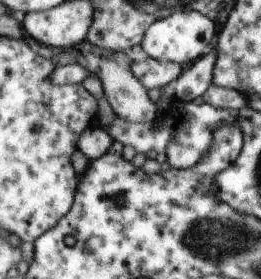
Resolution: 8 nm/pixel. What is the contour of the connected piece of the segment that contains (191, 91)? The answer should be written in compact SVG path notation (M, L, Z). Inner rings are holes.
M216 50L209 55L201 56L193 68L186 68L182 76L177 79L174 95L182 102L193 102L202 96L212 84L212 71L215 65Z

